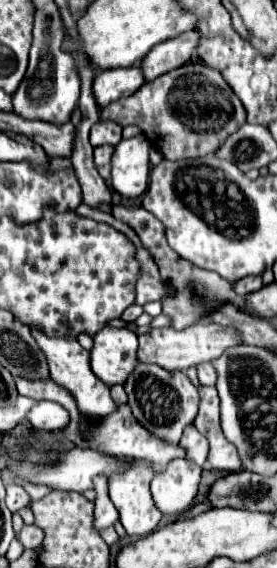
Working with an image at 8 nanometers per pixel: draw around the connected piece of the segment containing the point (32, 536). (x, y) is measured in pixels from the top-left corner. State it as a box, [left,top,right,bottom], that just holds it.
[17,526,43,550]

